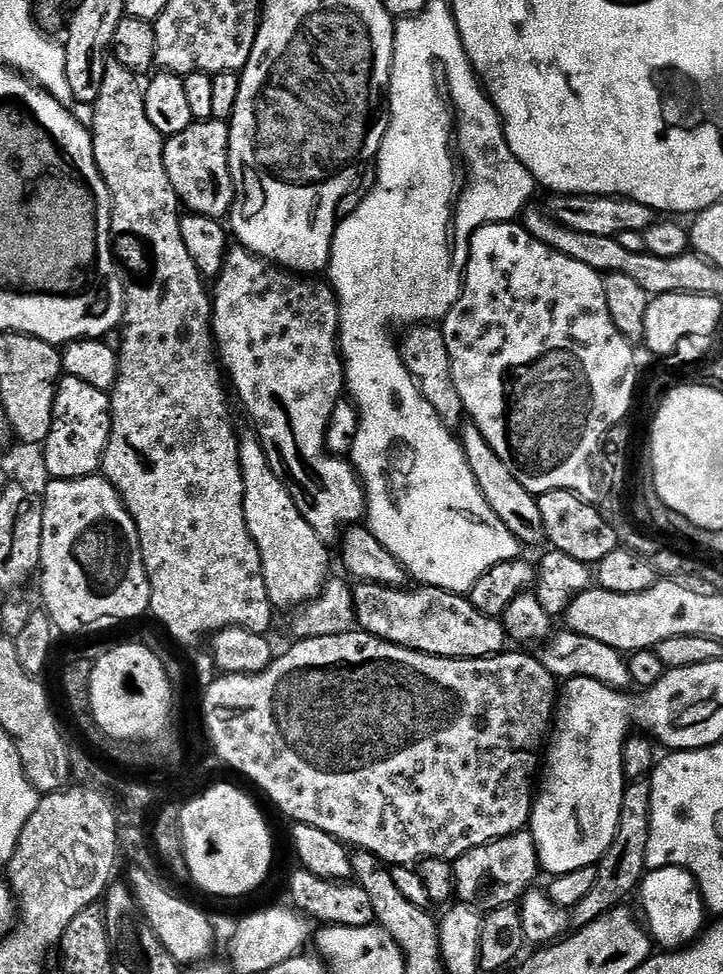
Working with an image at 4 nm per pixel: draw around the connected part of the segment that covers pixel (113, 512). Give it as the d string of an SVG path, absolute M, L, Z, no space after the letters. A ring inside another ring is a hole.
M103 474L78 478L77 480L53 480L47 481L42 499L44 509L42 510L42 554L40 555L40 566L38 569L38 581L40 580L40 592L44 595L43 611L47 612L52 620L52 627L57 633L80 632L91 624L100 624L103 620L136 620L140 615L147 613L152 607L152 587L148 581L148 571L142 558L140 549L140 535L134 526L134 518L126 510L122 498L116 487Z

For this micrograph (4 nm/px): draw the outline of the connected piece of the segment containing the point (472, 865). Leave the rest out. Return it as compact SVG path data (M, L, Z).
M531 831L516 832L492 844L478 846L454 861L456 870L455 899L461 904L470 904L481 913L494 910L498 906L516 904L525 892L533 887L536 872L541 871L540 859L536 853L536 843Z

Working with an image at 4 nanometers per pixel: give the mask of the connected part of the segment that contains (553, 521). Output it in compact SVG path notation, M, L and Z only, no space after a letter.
M566 490L543 493L539 497L539 501L544 536L555 551L570 554L570 558L578 558L578 562L594 566L599 560L606 558L606 554L610 554L610 550L621 547L614 526L610 526L603 511L595 503L583 500L575 492Z

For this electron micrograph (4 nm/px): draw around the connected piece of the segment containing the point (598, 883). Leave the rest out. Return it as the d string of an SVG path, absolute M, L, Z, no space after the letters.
M647 779L633 780L625 787L622 794L622 810L618 814L618 830L614 834L614 842L606 850L606 854L595 865L596 877L594 890L582 898L571 909L572 928L579 930L590 926L598 918L602 918L612 908L619 908L625 903L628 895L639 889L648 863L646 862L646 842L650 842L650 802L652 786Z

